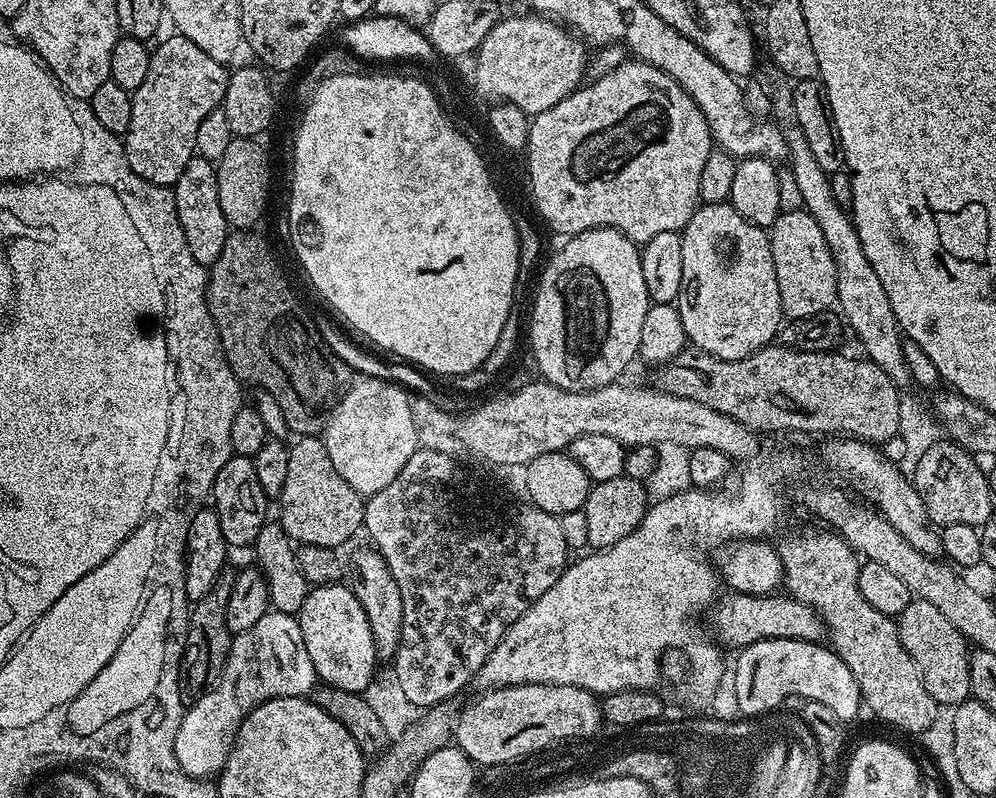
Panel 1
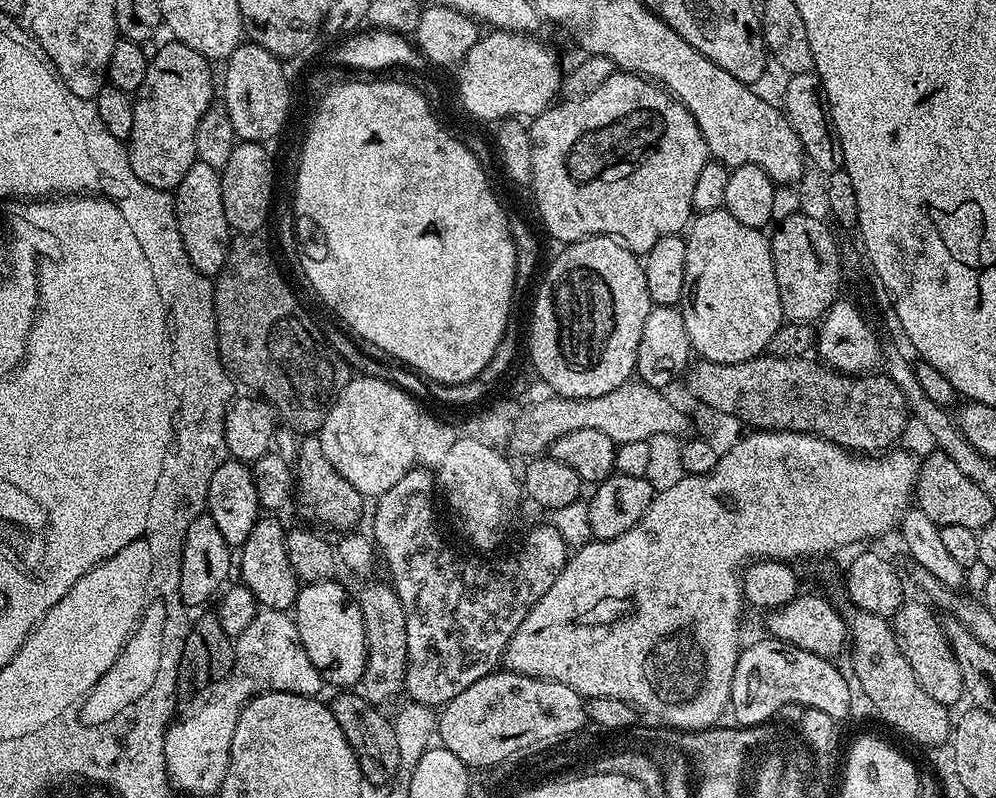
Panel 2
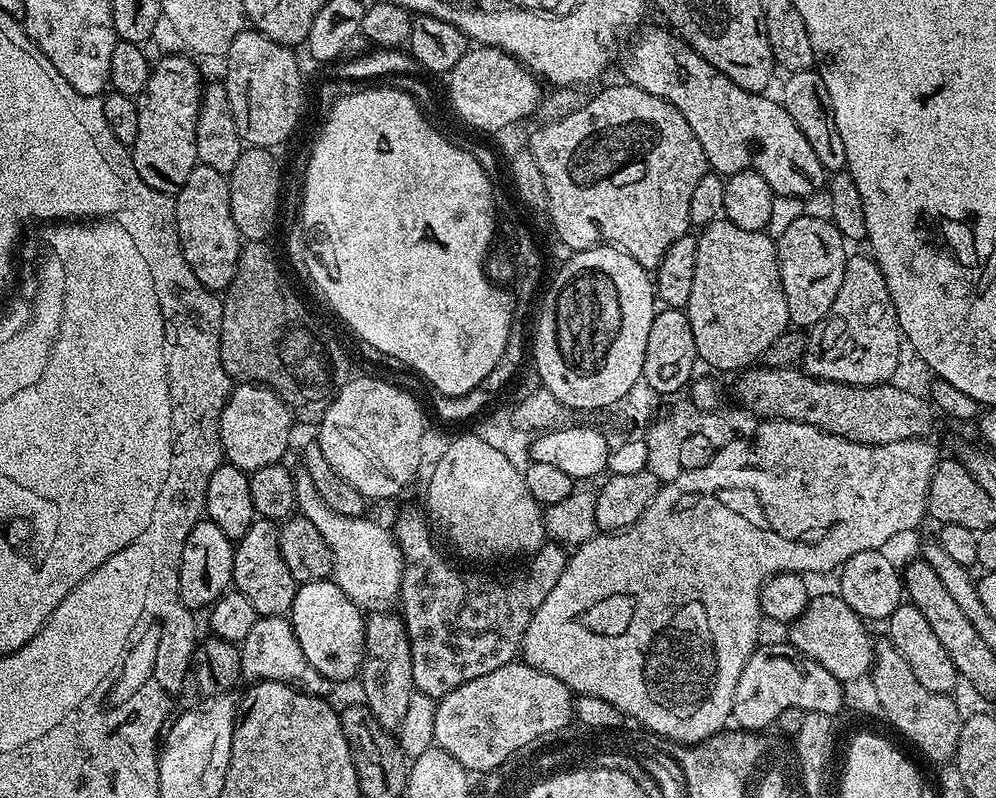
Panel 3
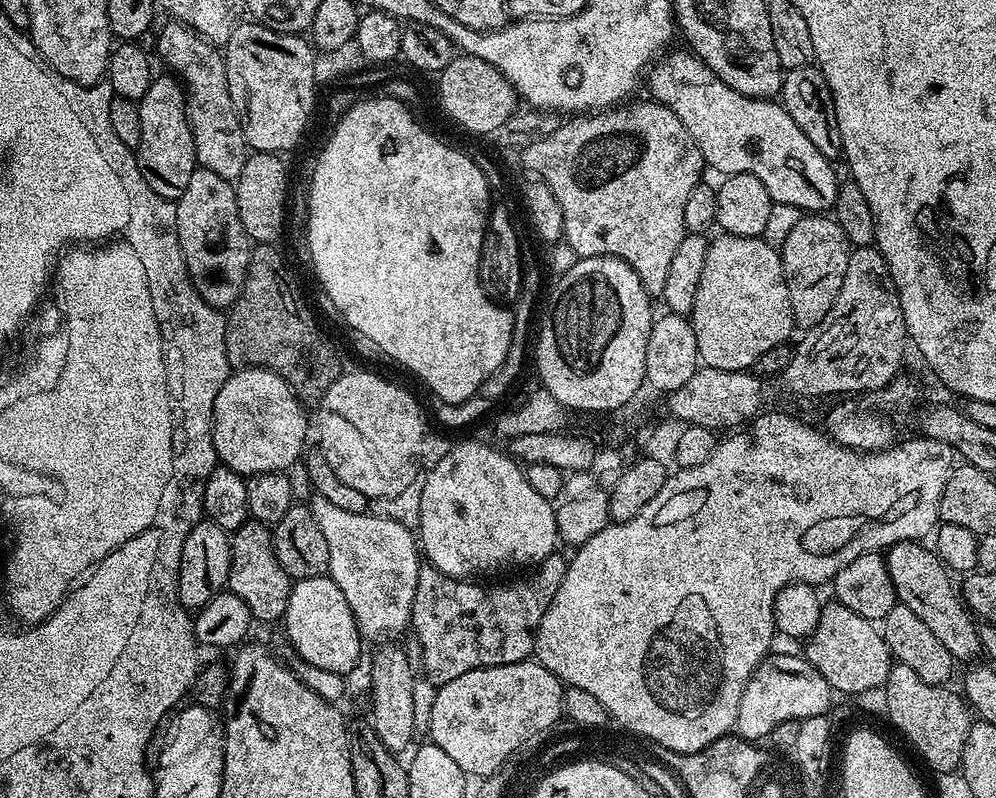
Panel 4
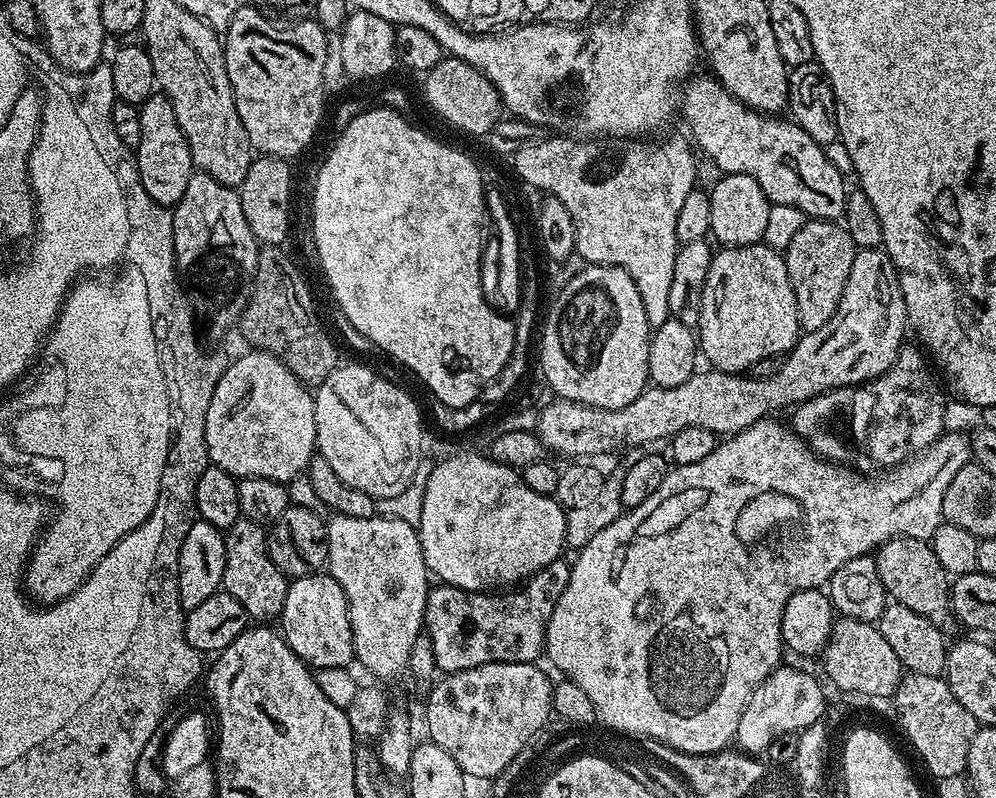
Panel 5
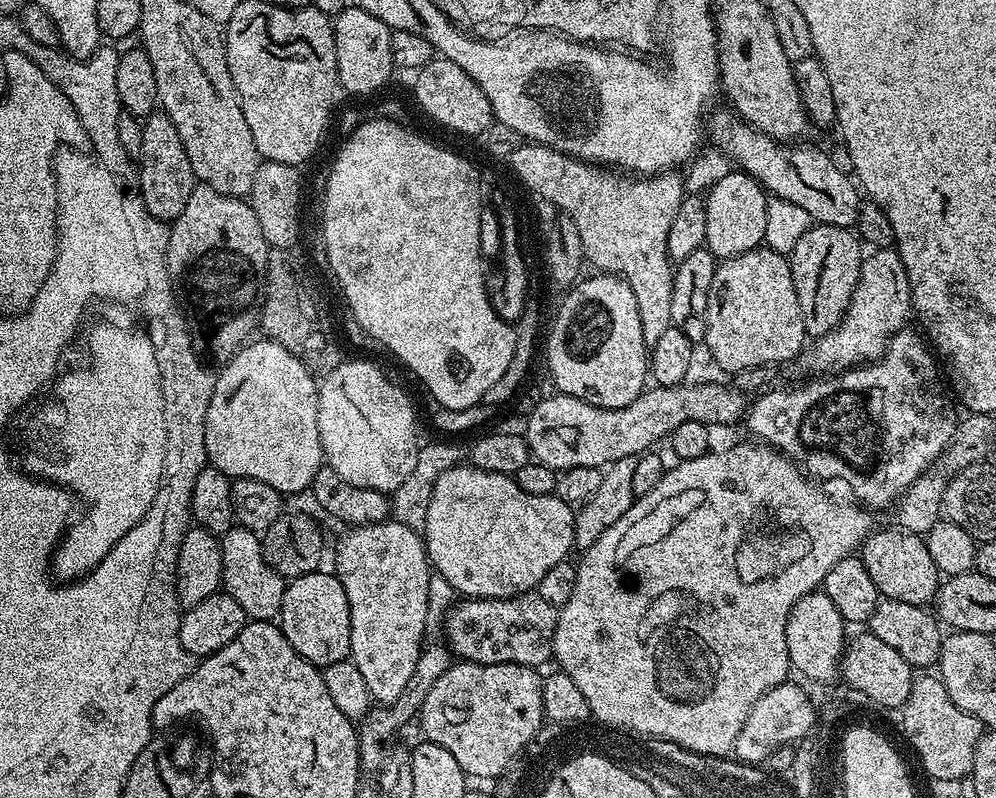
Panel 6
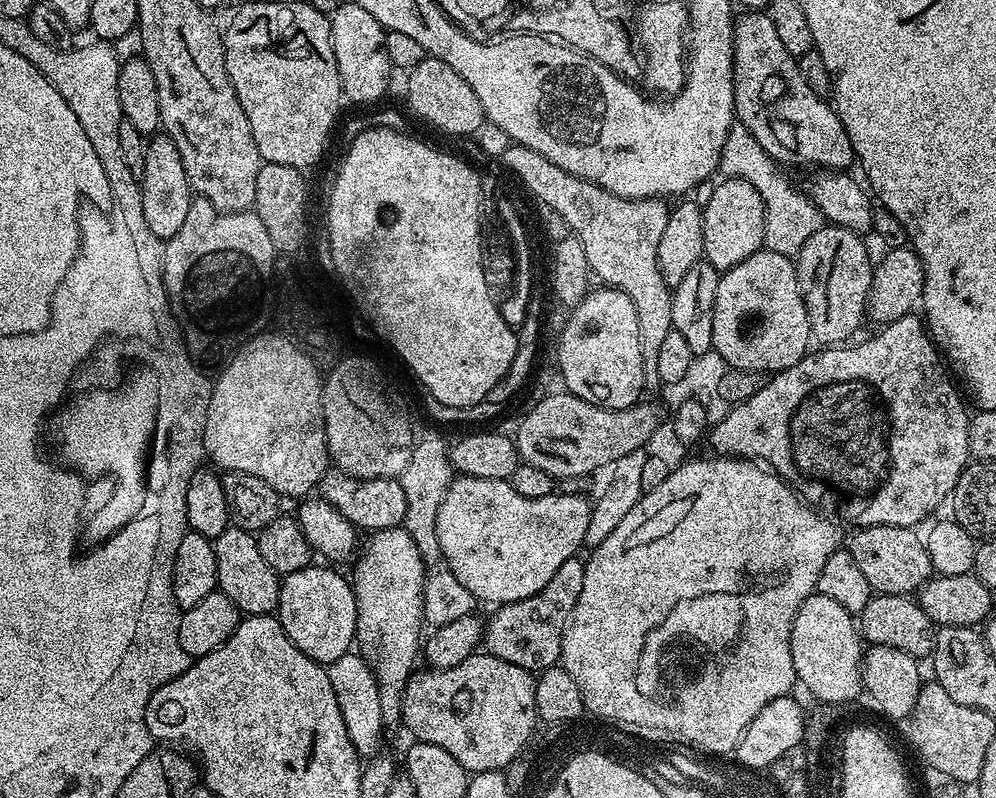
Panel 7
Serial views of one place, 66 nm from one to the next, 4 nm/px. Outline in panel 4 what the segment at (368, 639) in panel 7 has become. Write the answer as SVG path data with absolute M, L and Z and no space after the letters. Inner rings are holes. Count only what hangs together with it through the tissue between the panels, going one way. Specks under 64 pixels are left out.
M313 495L308 505L314 520L325 535L326 546L330 551L328 575L342 590L355 616L361 635L365 638L396 638L400 632L409 629L412 620L414 591L417 590L418 574L422 567L417 539L413 531L402 524L374 517L369 512L356 512L339 509L326 498Z

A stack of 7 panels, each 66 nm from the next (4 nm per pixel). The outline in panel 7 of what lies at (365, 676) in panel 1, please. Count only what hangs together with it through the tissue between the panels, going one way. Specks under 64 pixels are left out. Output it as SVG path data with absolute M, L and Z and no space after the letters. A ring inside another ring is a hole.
M309 566L283 577L278 619L290 642L312 660L331 666L353 647L356 640L356 604L349 577L339 576L335 567Z

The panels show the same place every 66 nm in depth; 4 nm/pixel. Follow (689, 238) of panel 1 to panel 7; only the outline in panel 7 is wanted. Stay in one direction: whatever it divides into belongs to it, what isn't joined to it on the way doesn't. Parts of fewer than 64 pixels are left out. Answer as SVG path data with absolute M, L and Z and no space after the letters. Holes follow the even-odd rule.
M761 250L750 254L746 262L723 273L718 282L718 294L714 294L714 342L715 355L725 360L728 368L741 368L751 372L775 374L794 366L809 355L808 343L813 343L812 327L806 314L806 302L796 277L793 257Z

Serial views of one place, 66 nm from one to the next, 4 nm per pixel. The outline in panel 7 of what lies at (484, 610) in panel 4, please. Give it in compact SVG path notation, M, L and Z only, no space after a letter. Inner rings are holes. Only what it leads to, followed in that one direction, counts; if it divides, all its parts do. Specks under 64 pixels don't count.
M573 558L562 562L562 567L554 573L554 578L538 590L530 598L522 598L513 604L501 604L495 609L496 612L482 628L482 648L489 656L497 656L514 666L522 666L527 672L539 674L546 668L553 667L559 661L562 650L562 638L564 631L568 629L568 621L572 618L572 611L578 602L578 594L582 594L582 580L586 578L584 569L585 561L580 558Z

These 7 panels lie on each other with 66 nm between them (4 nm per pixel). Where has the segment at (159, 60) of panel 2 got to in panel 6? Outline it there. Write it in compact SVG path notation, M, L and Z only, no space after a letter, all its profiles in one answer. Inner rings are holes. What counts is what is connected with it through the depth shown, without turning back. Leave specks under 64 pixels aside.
M157 110L143 117L142 123L142 150L138 157L140 197L154 218L171 222L178 218L178 214L182 214L198 181L190 166L190 158L186 158L186 146L182 146L182 138L178 138L178 130L174 130L174 122L170 122L168 115Z

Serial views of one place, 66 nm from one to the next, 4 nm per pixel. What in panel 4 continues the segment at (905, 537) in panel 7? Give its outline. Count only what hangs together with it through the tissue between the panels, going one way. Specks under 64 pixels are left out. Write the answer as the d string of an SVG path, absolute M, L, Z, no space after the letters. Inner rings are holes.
M903 540L887 549L886 559L890 572L890 582L894 582L896 599L899 603L910 606L926 627L938 637L938 642L950 650L953 661L968 660L971 656L980 656L980 637L978 624L967 604L964 603L961 593L952 585L950 575L940 557L936 555L927 543L914 540Z

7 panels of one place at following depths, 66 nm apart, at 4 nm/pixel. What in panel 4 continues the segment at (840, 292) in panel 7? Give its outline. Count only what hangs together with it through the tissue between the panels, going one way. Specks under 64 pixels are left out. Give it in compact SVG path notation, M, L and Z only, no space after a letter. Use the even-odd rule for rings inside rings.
M828 214L801 215L798 226L790 230L786 242L779 245L780 261L784 267L786 290L790 290L790 310L795 327L800 330L821 324L842 290L842 278L846 278L846 262L850 245L842 226Z

